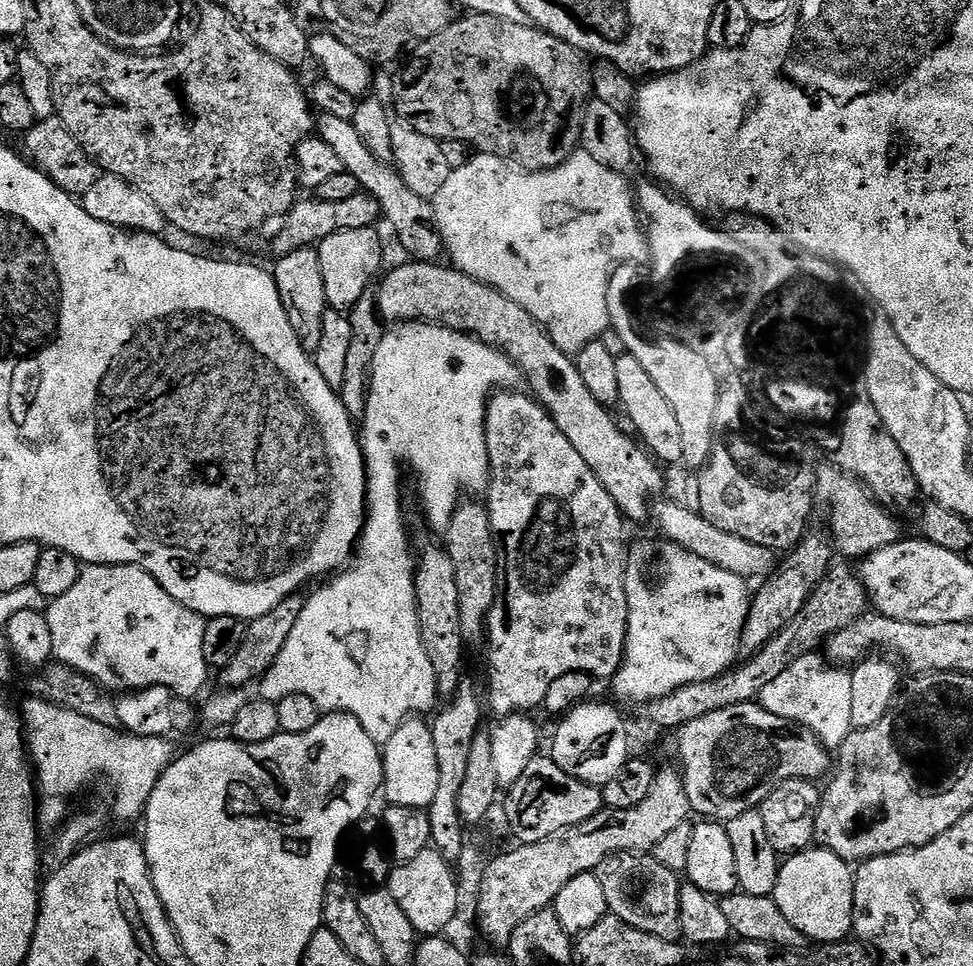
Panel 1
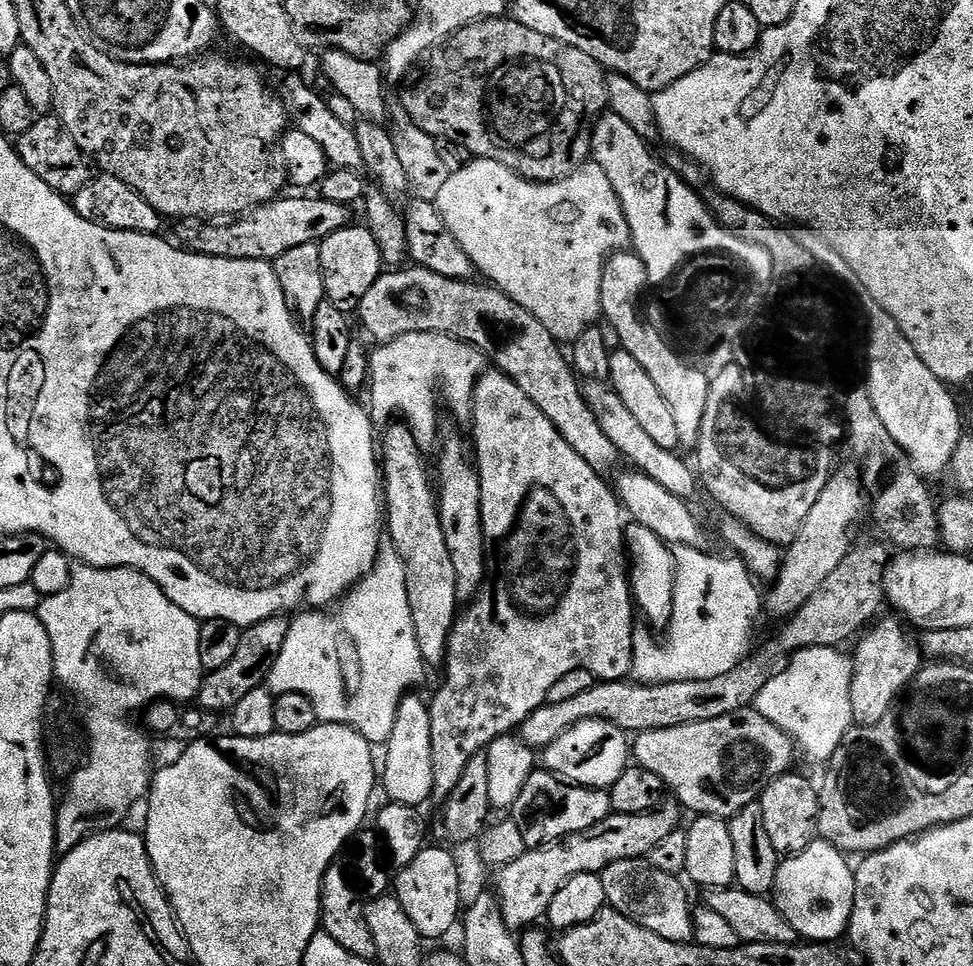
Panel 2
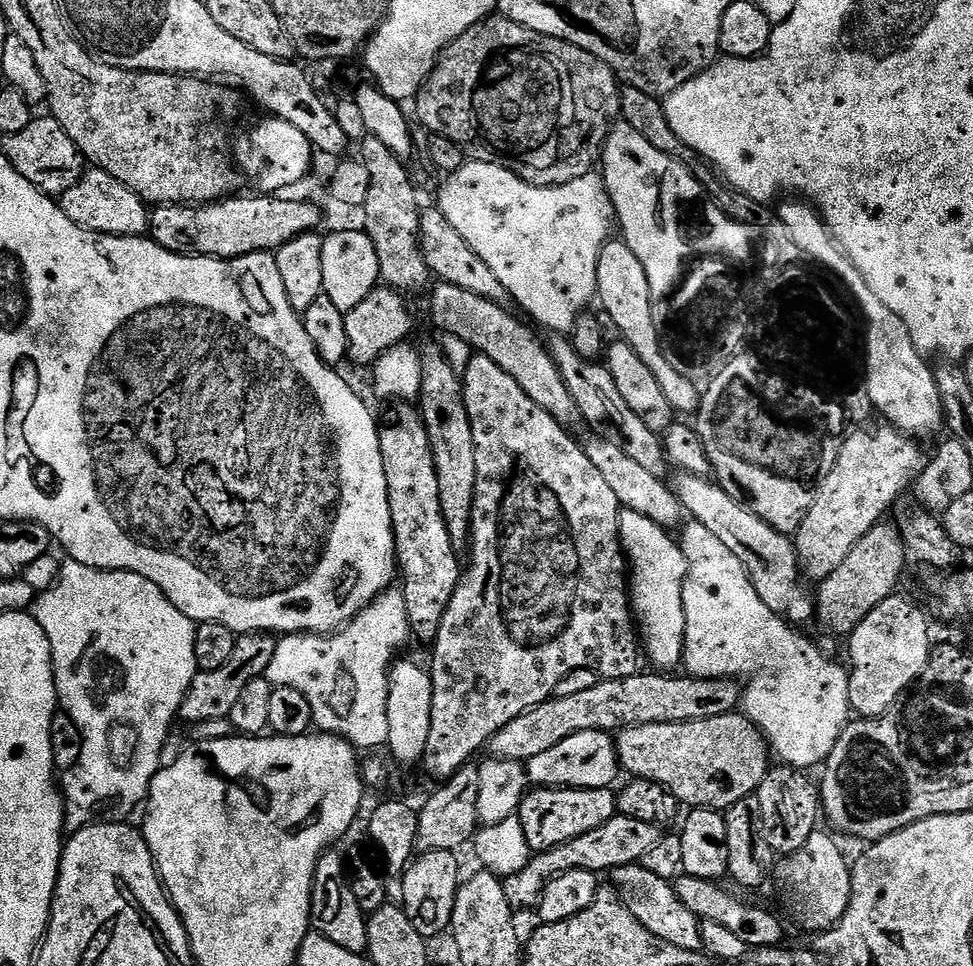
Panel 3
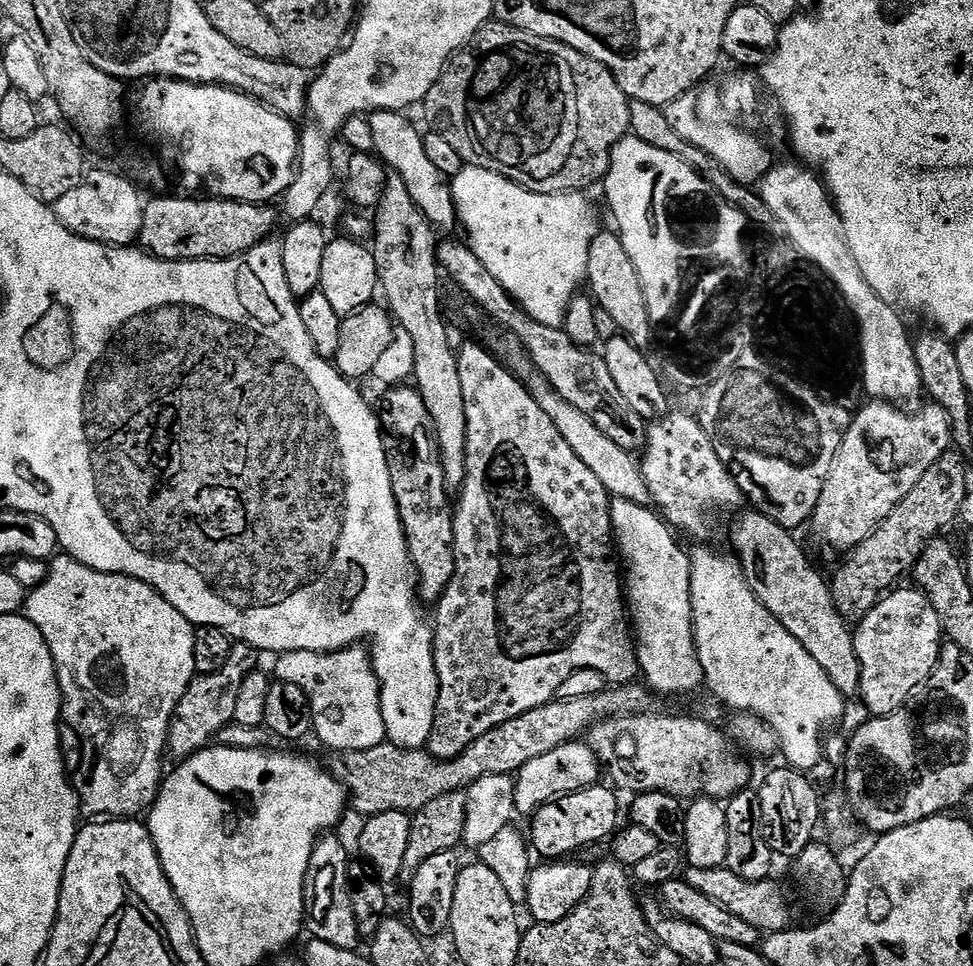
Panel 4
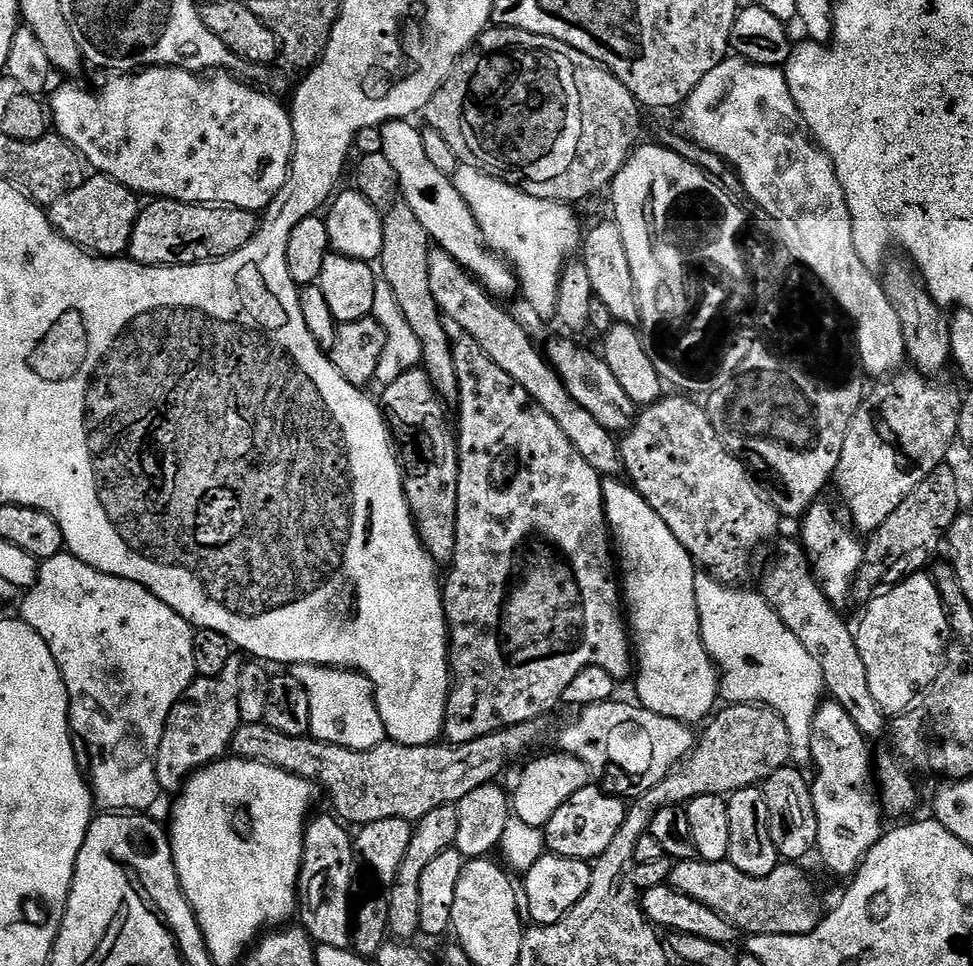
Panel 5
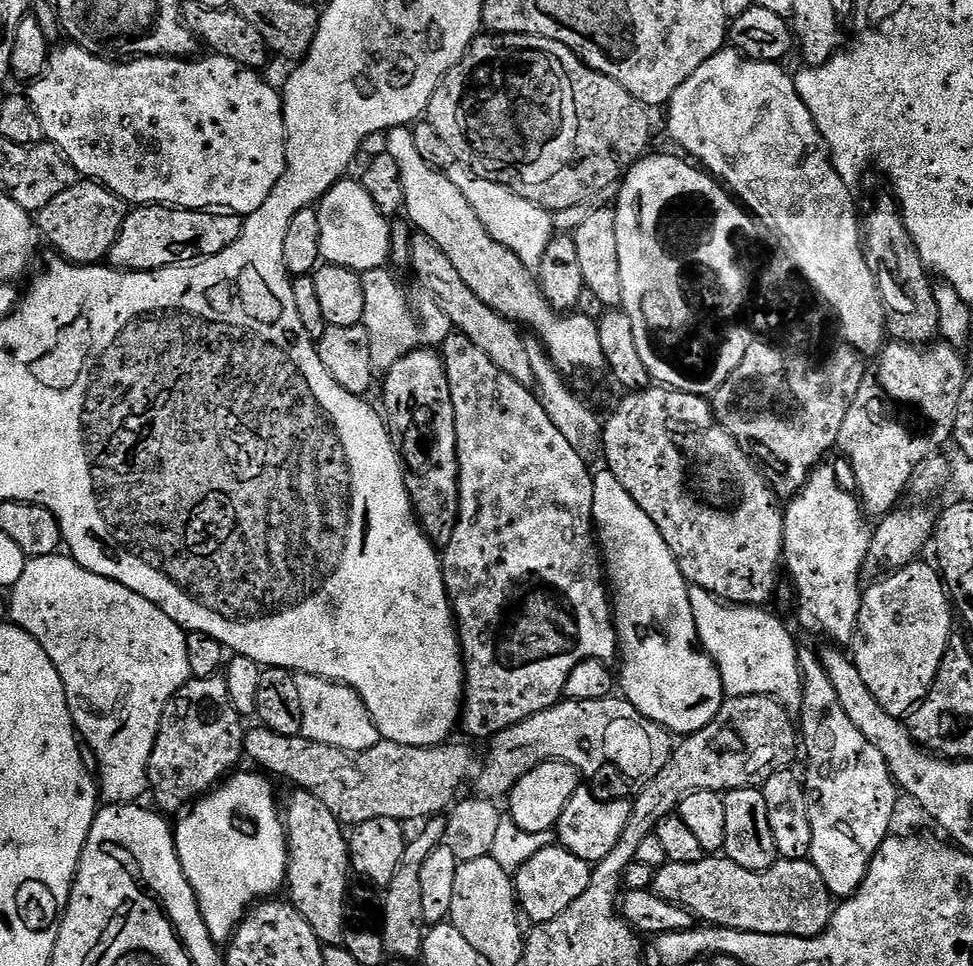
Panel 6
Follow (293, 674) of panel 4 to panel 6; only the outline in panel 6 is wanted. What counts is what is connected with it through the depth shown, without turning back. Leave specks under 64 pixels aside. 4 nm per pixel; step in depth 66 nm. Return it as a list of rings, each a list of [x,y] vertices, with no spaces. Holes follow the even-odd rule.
[[[305,672],[295,673],[298,694],[302,701],[302,735],[314,742],[329,744],[347,752],[370,750],[381,740],[380,731],[366,710],[362,698],[352,688],[337,684],[334,680],[323,680]]]

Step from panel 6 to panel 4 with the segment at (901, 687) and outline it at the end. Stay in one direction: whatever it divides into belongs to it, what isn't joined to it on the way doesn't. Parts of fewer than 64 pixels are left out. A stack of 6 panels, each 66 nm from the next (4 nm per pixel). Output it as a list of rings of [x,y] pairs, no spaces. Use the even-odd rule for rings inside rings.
[[[915,586],[897,587],[895,590],[885,594],[880,601],[855,625],[854,639],[856,642],[856,653],[858,662],[862,670],[860,679],[859,699],[864,699],[864,704],[869,708],[872,716],[885,716],[894,710],[898,710],[902,705],[913,699],[912,692],[927,684],[928,675],[936,669],[940,663],[940,645],[942,643],[942,633],[938,614],[934,606],[926,598],[926,594]]]

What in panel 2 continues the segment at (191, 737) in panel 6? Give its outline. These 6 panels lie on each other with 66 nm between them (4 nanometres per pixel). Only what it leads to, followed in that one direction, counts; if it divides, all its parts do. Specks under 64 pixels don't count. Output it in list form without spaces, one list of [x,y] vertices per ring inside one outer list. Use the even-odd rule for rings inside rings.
[[[287,615],[271,616],[262,622],[253,624],[252,627],[241,631],[241,641],[234,658],[220,670],[207,673],[200,681],[199,707],[205,712],[217,714],[231,713],[234,706],[238,706],[239,700],[250,690],[261,687],[267,681],[270,670],[282,654],[282,646],[286,646],[286,634],[290,620]]]

